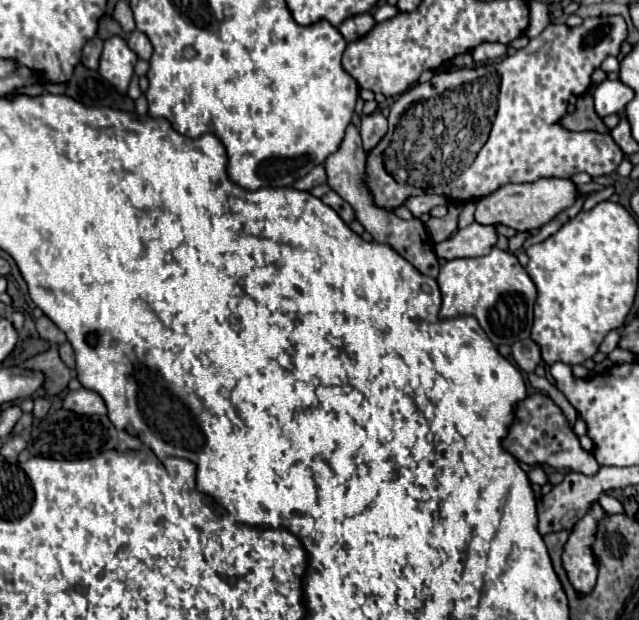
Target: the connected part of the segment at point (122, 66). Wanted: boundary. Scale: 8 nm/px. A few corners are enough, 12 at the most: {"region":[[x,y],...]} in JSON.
{"region":[[121,37],[105,41],[99,73],[127,95],[137,55]]}

